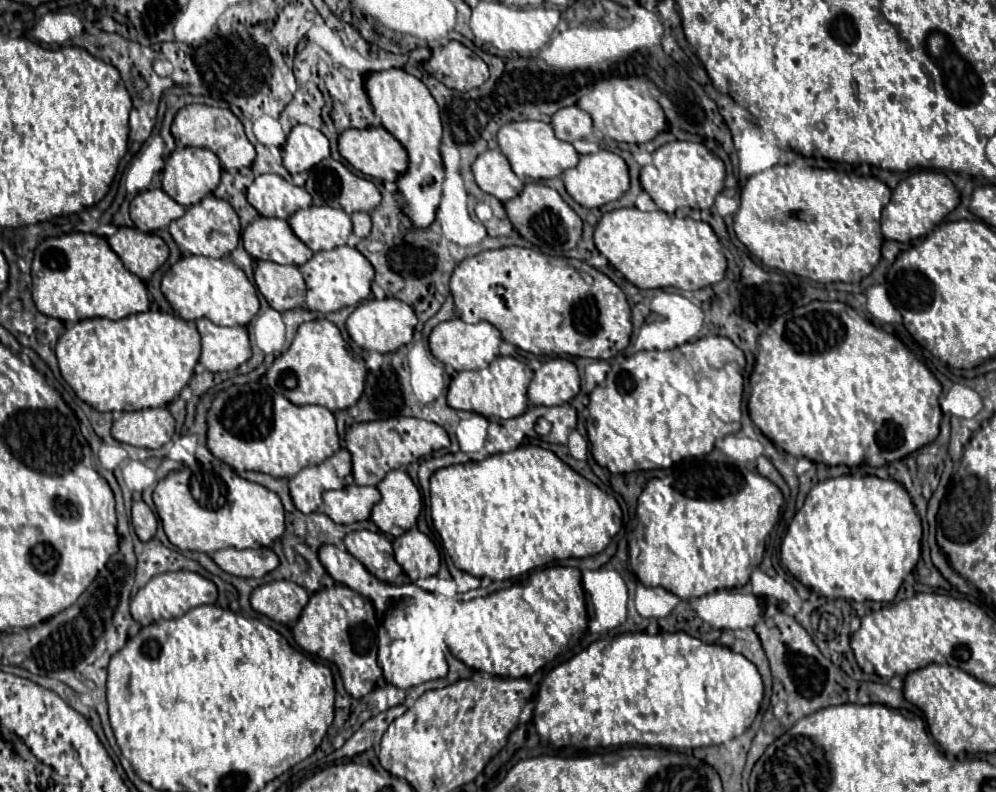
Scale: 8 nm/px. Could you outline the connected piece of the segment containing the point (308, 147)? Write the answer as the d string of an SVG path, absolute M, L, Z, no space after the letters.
M296 125L282 147L284 167L288 169L290 175L308 171L328 157L330 141L318 129L308 125Z

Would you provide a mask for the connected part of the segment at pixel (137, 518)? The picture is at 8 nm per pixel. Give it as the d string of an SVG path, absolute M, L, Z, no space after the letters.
M142 499L134 501L134 505L132 505L132 525L134 525L134 531L140 537L140 541L148 541L156 535L158 521L156 521L152 509Z

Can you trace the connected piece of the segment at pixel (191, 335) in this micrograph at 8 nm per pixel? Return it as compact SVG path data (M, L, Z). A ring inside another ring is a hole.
M136 313L120 321L104 317L78 321L64 331L56 345L58 365L64 381L74 389L78 399L92 405L96 411L138 411L146 407L164 407L174 401L182 387L194 375L194 365L200 357L200 335L184 319L168 313Z

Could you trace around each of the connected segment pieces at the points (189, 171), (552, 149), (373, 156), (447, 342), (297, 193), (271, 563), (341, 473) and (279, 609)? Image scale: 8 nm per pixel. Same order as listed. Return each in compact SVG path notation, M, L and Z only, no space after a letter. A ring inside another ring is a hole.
M184 147L184 149L176 149L166 159L166 167L162 171L162 189L180 205L190 207L194 203L200 203L206 195L210 195L214 191L214 187L218 187L220 175L222 175L222 167L220 167L218 155L214 155L212 151L206 151L206 149Z
M514 121L504 125L498 131L498 145L500 145L500 151L508 157L512 171L520 177L528 177L534 181L560 177L566 169L576 167L580 159L572 143L558 139L554 135L554 129L544 121Z
M366 127L366 129L346 129L338 137L338 151L340 155L362 175L380 179L380 181L396 181L398 175L406 173L408 159L406 149L386 131L384 127Z
M450 319L450 321L444 321L444 323L436 325L432 329L428 341L430 341L432 355L440 363L452 367L454 371L468 371L468 369L488 367L490 361L500 355L502 337L500 337L500 331L488 321L480 321L476 325L468 325L462 319Z
M260 175L248 187L248 203L262 217L288 219L294 211L312 205L312 197L304 187L284 181L280 175Z
M230 547L230 549L216 551L212 559L220 569L224 569L230 575L254 577L254 579L260 579L266 573L272 573L280 565L278 555L270 547L242 549L242 551Z
M340 449L320 465L302 469L290 479L290 495L302 513L318 511L322 505L322 493L330 489L342 489L354 483L350 451Z
M272 581L252 591L252 607L278 623L296 623L310 593L292 581Z

